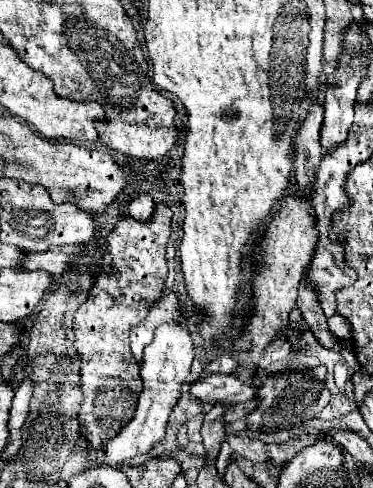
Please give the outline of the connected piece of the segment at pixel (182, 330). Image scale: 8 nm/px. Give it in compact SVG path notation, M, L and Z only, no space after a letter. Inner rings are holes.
M185 319L179 325L163 323L155 329L153 343L145 347L143 367L139 373L141 381L143 381L143 391L139 395L135 415L117 433L117 437L105 445L105 465L121 467L131 457L137 457L137 455L153 449L153 445L165 437L167 417L181 395L181 387L185 385L185 377L189 375L193 357L195 357L195 345L193 345L193 337L191 337L189 329L185 327Z

